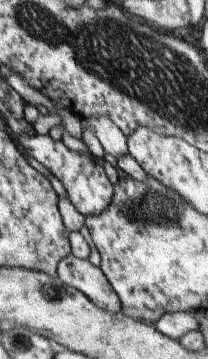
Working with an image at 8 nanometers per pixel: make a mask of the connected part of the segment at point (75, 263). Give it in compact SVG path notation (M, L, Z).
M68 254L58 265L57 277L65 284L83 292L100 308L116 314L121 313L122 306L114 288L102 269L93 265L88 259Z

